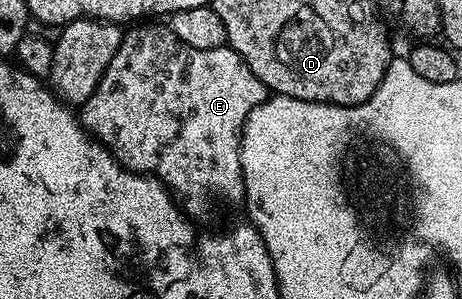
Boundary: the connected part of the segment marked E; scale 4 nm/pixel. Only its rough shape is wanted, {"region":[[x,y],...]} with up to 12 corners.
{"region":[[121,37],[80,125],[189,215],[243,203],[268,87],[225,44]]}

